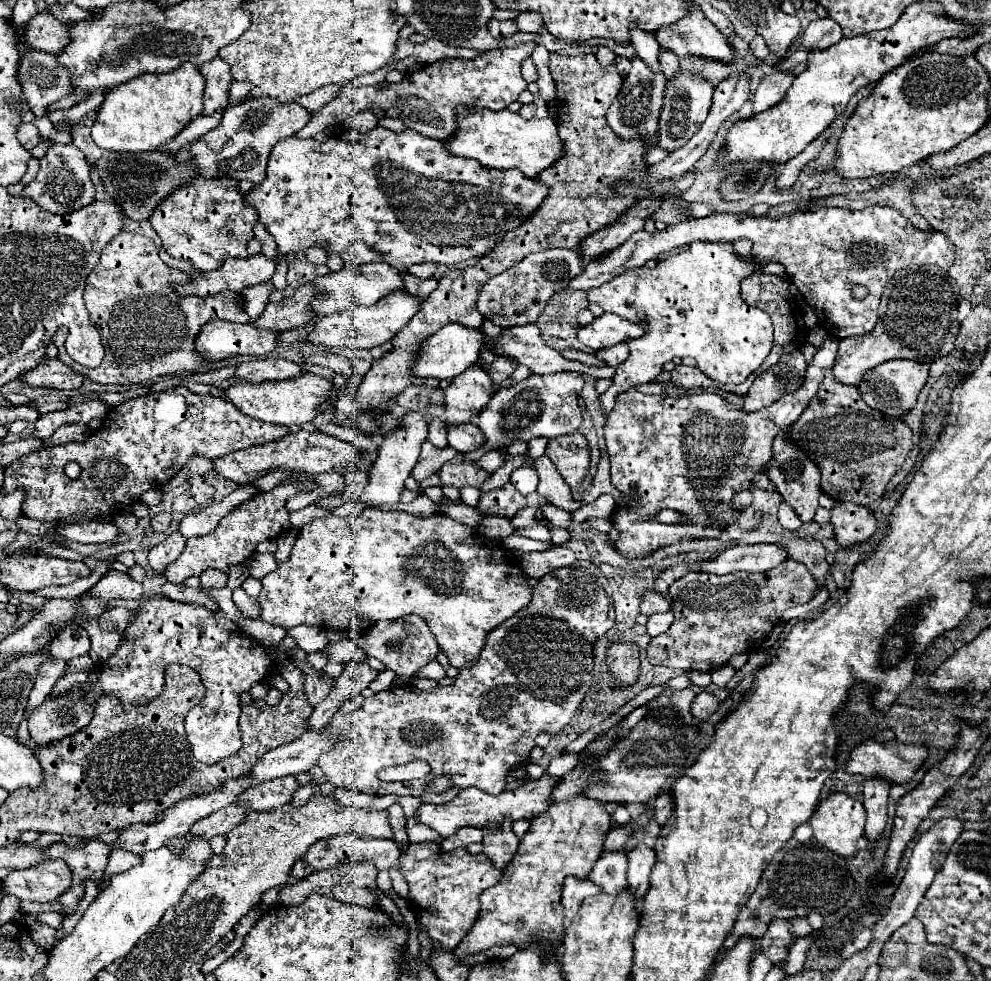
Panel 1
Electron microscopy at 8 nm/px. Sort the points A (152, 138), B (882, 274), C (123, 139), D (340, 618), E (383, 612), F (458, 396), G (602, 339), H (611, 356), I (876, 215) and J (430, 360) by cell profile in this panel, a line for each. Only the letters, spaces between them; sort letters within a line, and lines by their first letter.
A C
B I
D E
F
G
H
J

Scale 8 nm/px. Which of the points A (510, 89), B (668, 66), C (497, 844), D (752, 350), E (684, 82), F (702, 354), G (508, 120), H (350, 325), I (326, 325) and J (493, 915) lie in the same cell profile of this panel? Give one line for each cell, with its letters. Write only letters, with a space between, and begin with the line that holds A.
A
B
C
D F
E
G
H I
J

